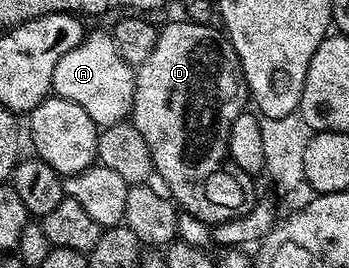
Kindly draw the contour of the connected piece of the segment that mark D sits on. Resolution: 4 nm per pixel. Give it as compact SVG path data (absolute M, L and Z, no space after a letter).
M188 18L176 20L157 31L150 58L139 64L135 74L130 123L142 138L146 138L152 167L155 175L164 179L167 195L185 213L194 211L196 204L208 204L204 208L204 220L208 226L249 212L258 200L256 188L252 185L255 183L253 177L238 170L236 163L228 157L228 135L230 126L234 126L234 118L245 111L250 97L240 59L227 35L212 24L194 24Z

